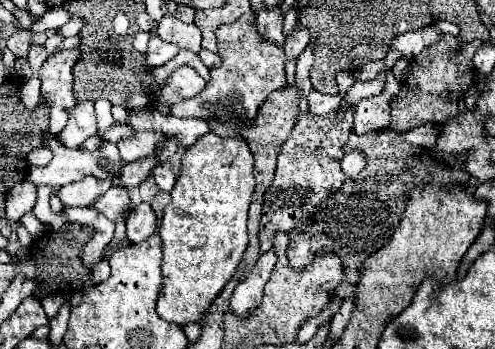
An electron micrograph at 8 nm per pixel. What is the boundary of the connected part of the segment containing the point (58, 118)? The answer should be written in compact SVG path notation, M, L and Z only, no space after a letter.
M68 49L50 55L38 71L40 93L46 103L50 103L50 133L60 135L66 127L70 113L76 105L73 96L74 59L78 59L78 49Z

